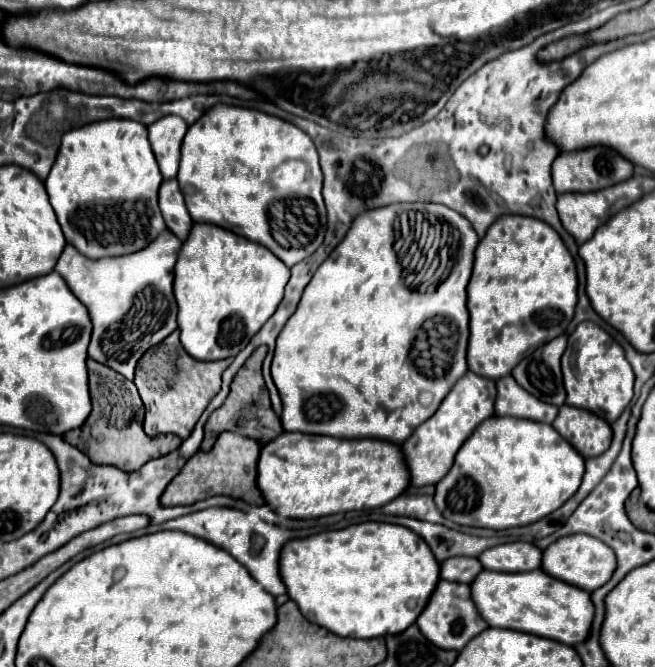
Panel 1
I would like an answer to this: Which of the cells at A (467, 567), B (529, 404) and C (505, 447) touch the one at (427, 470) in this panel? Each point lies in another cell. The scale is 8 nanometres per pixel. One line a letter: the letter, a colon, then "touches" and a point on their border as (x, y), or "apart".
A: apart
B: touches (495, 397)
C: touches (462, 446)

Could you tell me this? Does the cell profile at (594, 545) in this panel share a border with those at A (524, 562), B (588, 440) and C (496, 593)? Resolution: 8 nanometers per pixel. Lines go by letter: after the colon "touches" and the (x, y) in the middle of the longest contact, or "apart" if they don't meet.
A: touches (541, 559)
B: apart
C: touches (565, 582)

